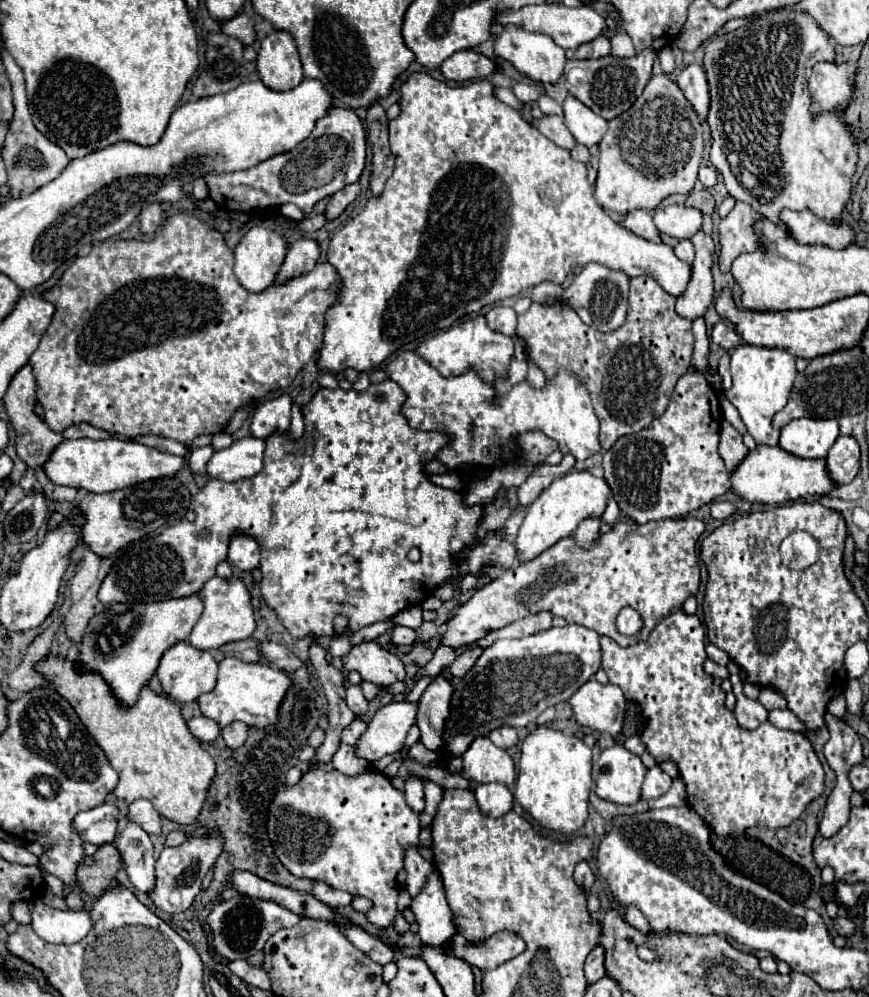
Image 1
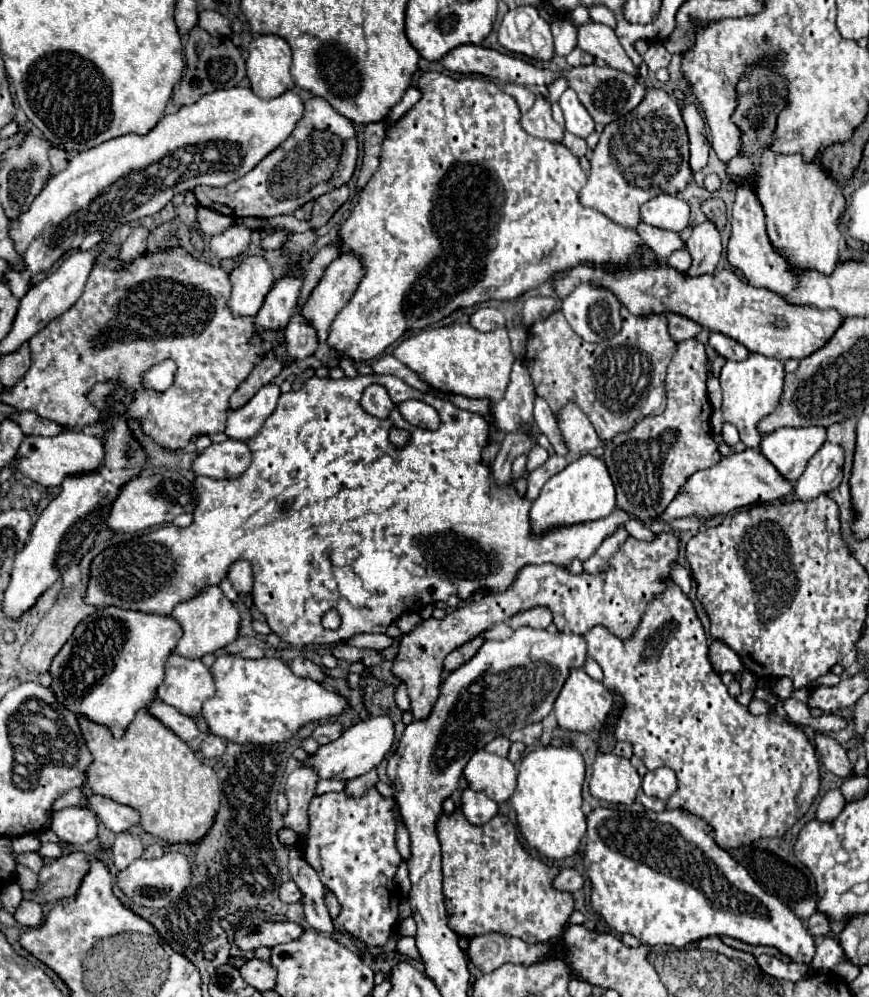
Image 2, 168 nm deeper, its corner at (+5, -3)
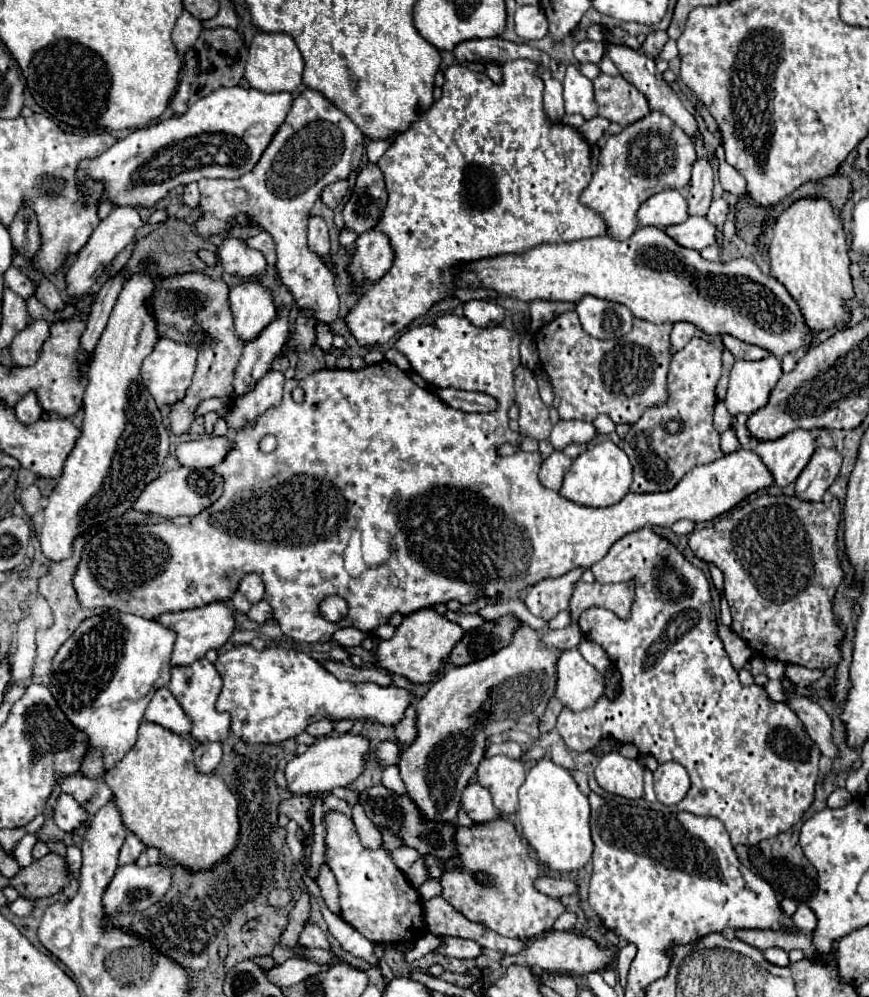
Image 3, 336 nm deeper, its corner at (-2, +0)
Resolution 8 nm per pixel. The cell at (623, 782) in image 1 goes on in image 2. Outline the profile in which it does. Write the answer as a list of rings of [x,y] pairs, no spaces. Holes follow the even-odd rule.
[[[612,752],[598,754],[592,766],[590,794],[610,804],[632,804],[640,790],[640,776],[630,760]]]

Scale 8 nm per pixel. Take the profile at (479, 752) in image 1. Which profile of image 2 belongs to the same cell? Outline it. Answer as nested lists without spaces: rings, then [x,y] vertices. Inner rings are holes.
[[[478,750],[464,768],[464,778],[472,790],[486,792],[492,800],[504,802],[516,788],[516,770],[508,758]]]

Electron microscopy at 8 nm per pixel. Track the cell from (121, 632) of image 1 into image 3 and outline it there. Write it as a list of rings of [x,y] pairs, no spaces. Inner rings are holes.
[[[109,609],[101,615],[85,619],[77,631],[61,645],[53,659],[51,685],[49,691],[57,699],[57,705],[75,729],[87,735],[87,753],[83,755],[79,773],[89,779],[101,779],[125,753],[135,745],[137,729],[143,721],[143,713],[153,693],[165,687],[171,677],[171,651],[175,643],[175,633],[161,623],[129,613]]]

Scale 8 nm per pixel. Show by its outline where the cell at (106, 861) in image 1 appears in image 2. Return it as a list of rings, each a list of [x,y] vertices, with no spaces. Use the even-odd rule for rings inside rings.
[[[70,852],[44,866],[38,874],[40,886],[24,898],[46,904],[60,898],[74,898],[82,878],[90,872],[90,858],[84,852]]]

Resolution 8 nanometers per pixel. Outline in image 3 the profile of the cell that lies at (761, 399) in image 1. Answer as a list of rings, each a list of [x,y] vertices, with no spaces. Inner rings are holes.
[[[775,355],[761,361],[735,361],[725,399],[729,413],[751,415],[765,407],[781,373],[781,361]]]

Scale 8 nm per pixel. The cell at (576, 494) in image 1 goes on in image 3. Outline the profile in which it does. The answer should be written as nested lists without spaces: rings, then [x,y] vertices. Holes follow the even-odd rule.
[[[607,439],[597,443],[595,447],[589,447],[573,461],[559,493],[579,505],[609,507],[619,503],[629,493],[631,483],[633,483],[633,465],[629,463],[629,457],[625,455],[625,451],[621,451],[621,447],[617,447],[613,441]]]

